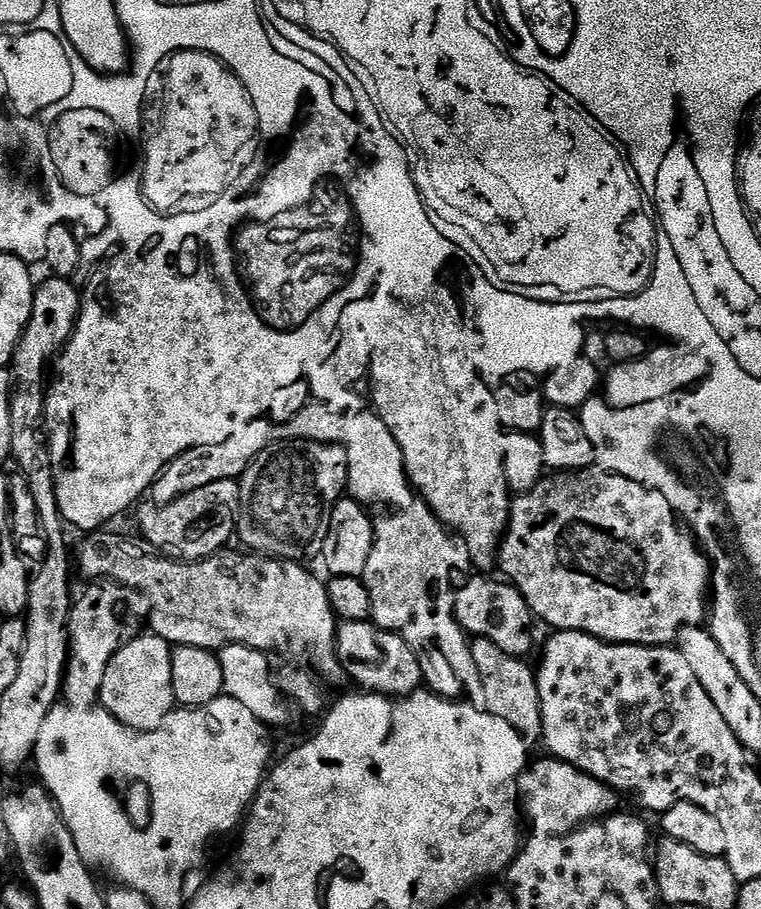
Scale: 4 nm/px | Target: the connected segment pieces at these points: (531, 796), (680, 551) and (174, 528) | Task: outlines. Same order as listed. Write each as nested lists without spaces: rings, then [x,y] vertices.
[[[547,758],[531,765],[518,781],[522,797],[522,812],[532,823],[532,832],[537,836],[559,836],[571,832],[589,822],[613,815],[617,811],[618,793],[609,784],[586,774],[581,768],[565,760]]]
[[[560,470],[548,475],[537,481],[528,492],[519,493],[513,499],[512,515],[508,518],[508,530],[498,545],[498,568],[505,572],[503,575],[526,598],[528,608],[537,621],[545,620],[550,626],[549,629],[552,630],[585,632],[610,644],[651,644],[653,646],[671,645],[677,639],[681,628],[700,626],[705,623],[706,613],[710,608],[710,561],[704,555],[695,535],[687,527],[682,526],[667,496],[663,496],[661,492],[653,492],[651,488],[643,488],[641,484],[630,478],[603,470]]]
[[[235,479],[212,481],[209,485],[202,486],[201,489],[196,489],[192,493],[186,493],[169,504],[147,507],[140,512],[140,528],[144,531],[145,538],[156,547],[153,549],[173,560],[199,562],[217,555],[231,536],[233,539],[240,515],[240,485]]]

